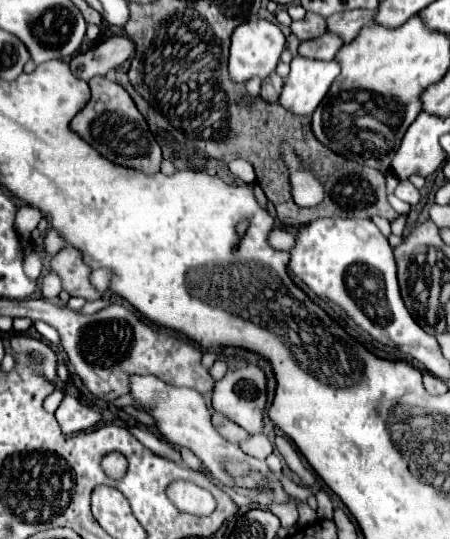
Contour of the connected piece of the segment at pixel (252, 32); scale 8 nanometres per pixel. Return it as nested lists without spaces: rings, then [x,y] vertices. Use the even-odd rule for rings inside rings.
[[[249,20],[235,28],[231,36],[231,54],[229,54],[229,74],[235,82],[247,82],[253,76],[259,76],[261,80],[267,78],[285,48],[285,36],[279,30],[279,26],[271,24],[269,20]]]

